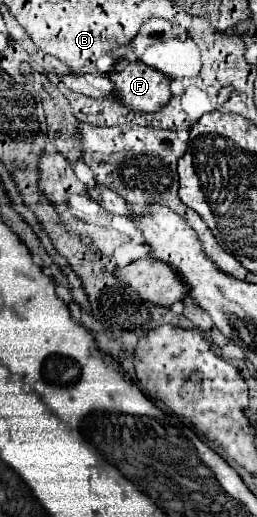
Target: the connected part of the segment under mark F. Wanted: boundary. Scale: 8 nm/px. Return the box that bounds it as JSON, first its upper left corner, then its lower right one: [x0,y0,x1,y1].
[109,60,171,112]

